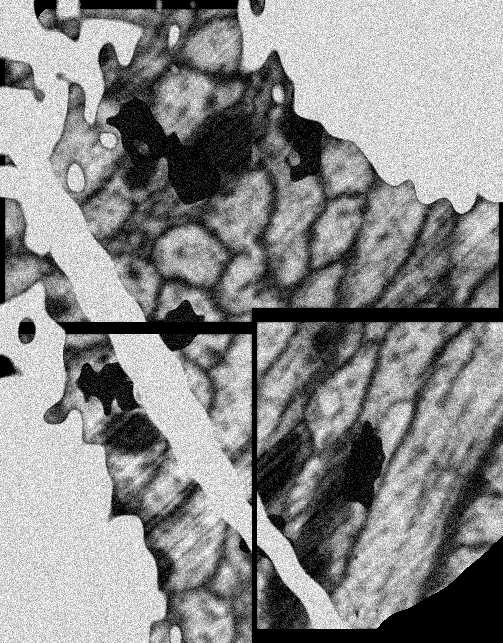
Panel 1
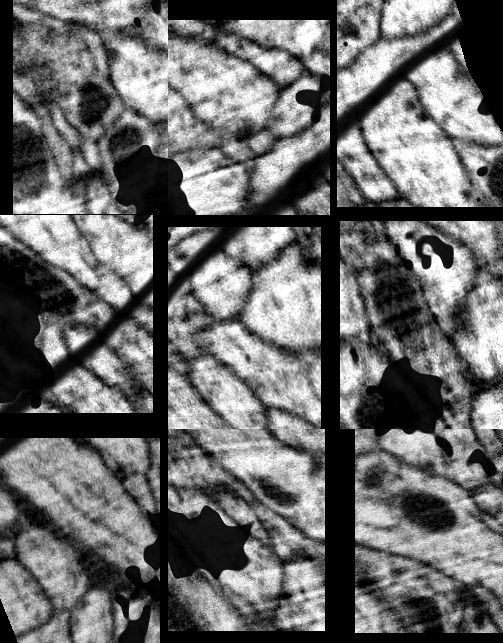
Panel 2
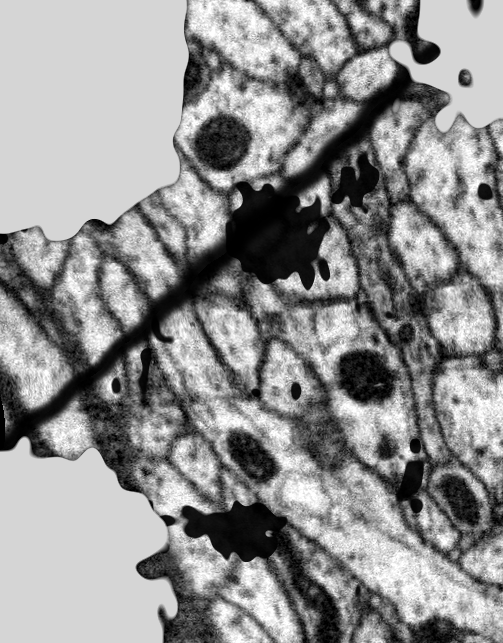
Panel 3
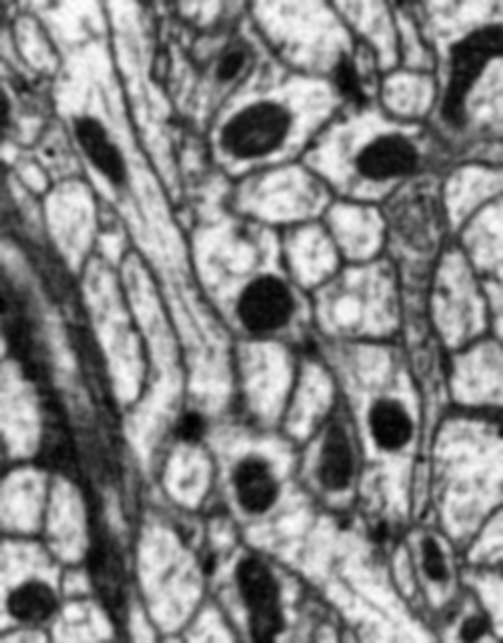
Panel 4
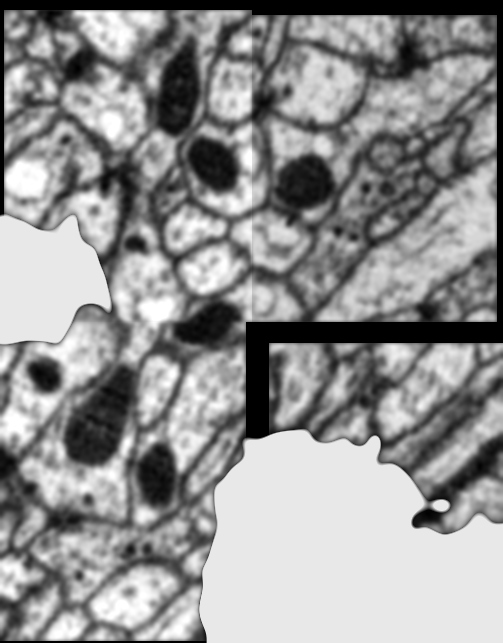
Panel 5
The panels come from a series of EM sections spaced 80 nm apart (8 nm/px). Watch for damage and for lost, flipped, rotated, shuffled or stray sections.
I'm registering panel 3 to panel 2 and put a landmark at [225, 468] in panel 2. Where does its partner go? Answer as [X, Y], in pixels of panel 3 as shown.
[205, 426]

